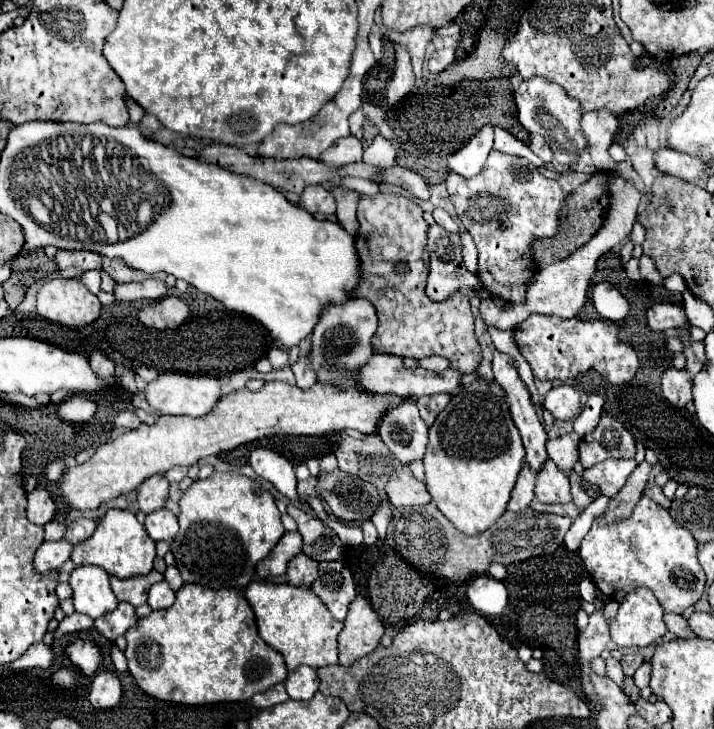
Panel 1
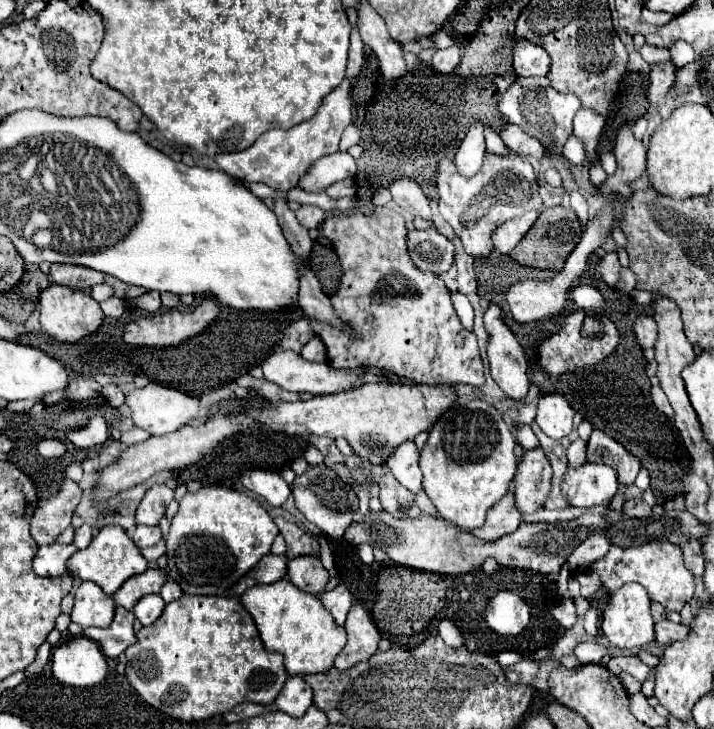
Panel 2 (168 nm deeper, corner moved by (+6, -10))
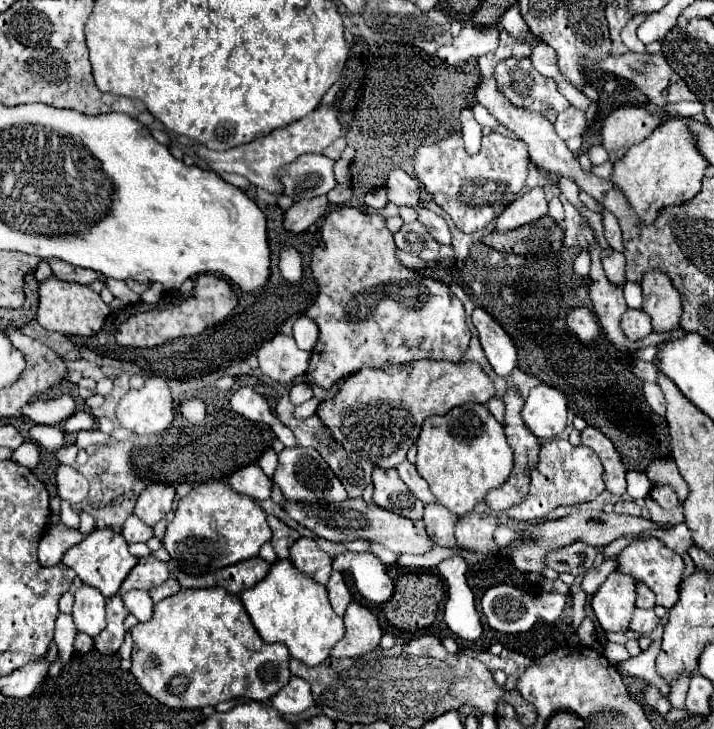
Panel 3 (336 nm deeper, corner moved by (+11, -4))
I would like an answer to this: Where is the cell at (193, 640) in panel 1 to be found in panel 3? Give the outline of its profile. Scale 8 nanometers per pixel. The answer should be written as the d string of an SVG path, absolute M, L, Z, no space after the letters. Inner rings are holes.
M209 588L209 590L181 590L177 592L175 596L169 596L165 598L163 602L155 604L155 612L153 612L153 618L149 622L143 622L143 624L137 624L131 628L131 634L133 634L133 640L135 640L135 646L133 646L133 676L137 678L139 686L151 694L153 698L157 698L159 702L171 706L171 708L203 708L203 706L217 706L219 702L225 702L225 700L231 700L235 696L243 696L243 698L249 698L249 700L267 700L271 696L275 696L291 678L291 672L289 672L289 652L285 648L285 644L267 644L263 642L263 638L257 634L255 626L251 624L251 618L249 614L245 612L243 608L243 602L239 596L235 594L229 594L225 592L225 588Z

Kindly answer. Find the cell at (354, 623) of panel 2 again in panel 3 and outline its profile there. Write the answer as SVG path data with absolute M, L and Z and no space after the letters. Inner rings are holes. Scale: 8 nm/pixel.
M351 602L345 612L345 626L347 626L345 636L331 648L333 658L361 656L379 646L383 628L369 608Z

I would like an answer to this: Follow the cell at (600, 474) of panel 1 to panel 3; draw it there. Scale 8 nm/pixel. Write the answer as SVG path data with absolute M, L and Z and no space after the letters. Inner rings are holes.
M557 438L541 446L539 462L535 470L531 472L529 494L521 504L509 508L507 516L517 522L541 520L559 506L573 506L573 504L589 502L595 496L599 496L603 490L605 490L603 464L597 458L597 454L585 446L571 446L567 438Z

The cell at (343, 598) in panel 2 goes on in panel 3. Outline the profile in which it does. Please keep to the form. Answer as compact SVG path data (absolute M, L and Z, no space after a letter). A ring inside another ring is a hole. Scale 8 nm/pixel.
M337 570L331 572L331 578L327 582L327 590L329 590L329 602L331 602L333 610L335 610L335 614L343 616L347 606L351 604L351 592L345 586L345 580L343 580L341 572L337 572Z

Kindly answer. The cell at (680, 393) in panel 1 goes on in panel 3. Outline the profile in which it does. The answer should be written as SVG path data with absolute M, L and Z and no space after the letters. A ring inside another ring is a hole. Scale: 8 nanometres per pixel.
M645 384L643 386L643 392L645 392L645 398L647 398L647 404L651 406L651 410L659 416L665 414L665 396L663 396L663 390L659 388L659 384Z

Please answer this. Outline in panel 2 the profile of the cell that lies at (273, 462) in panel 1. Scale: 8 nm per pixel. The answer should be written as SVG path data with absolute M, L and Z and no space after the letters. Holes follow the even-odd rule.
M258 468L246 470L246 474L242 474L240 480L248 490L256 492L272 506L282 506L292 492L292 488L284 482L280 474L270 470L258 470Z

